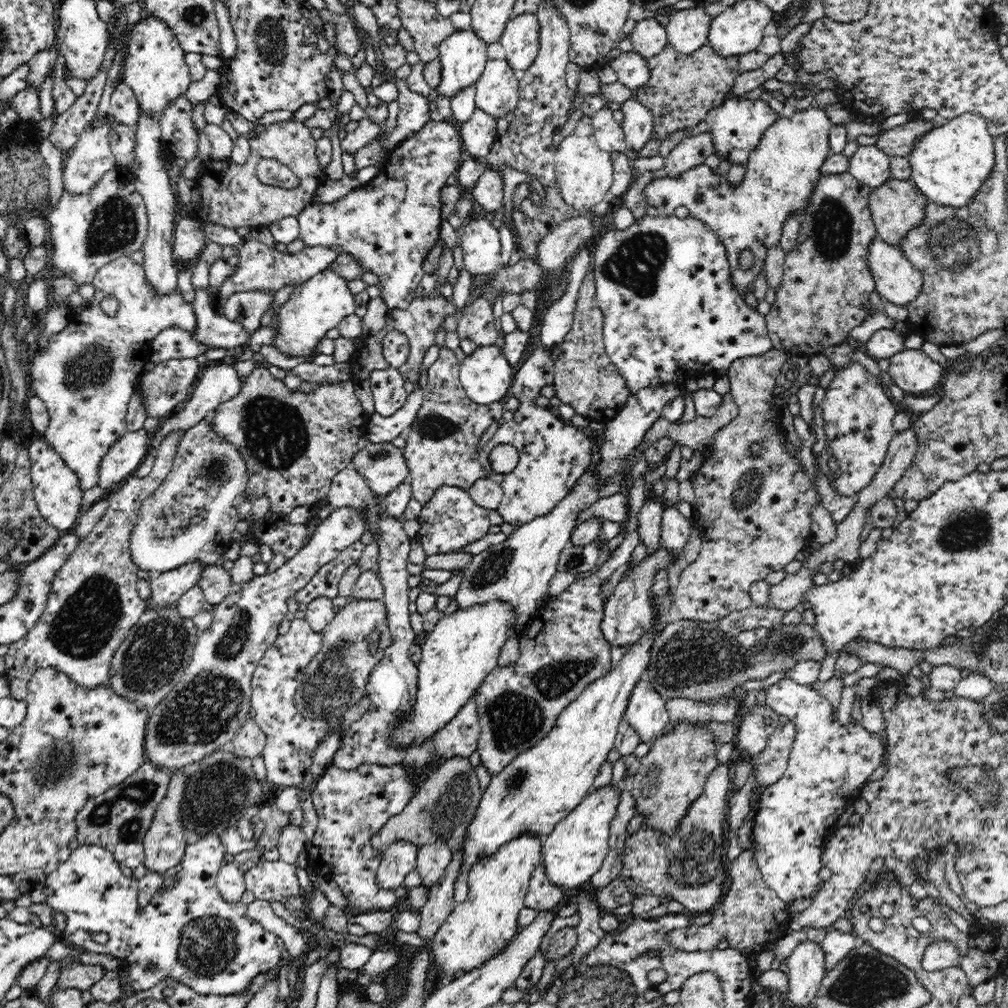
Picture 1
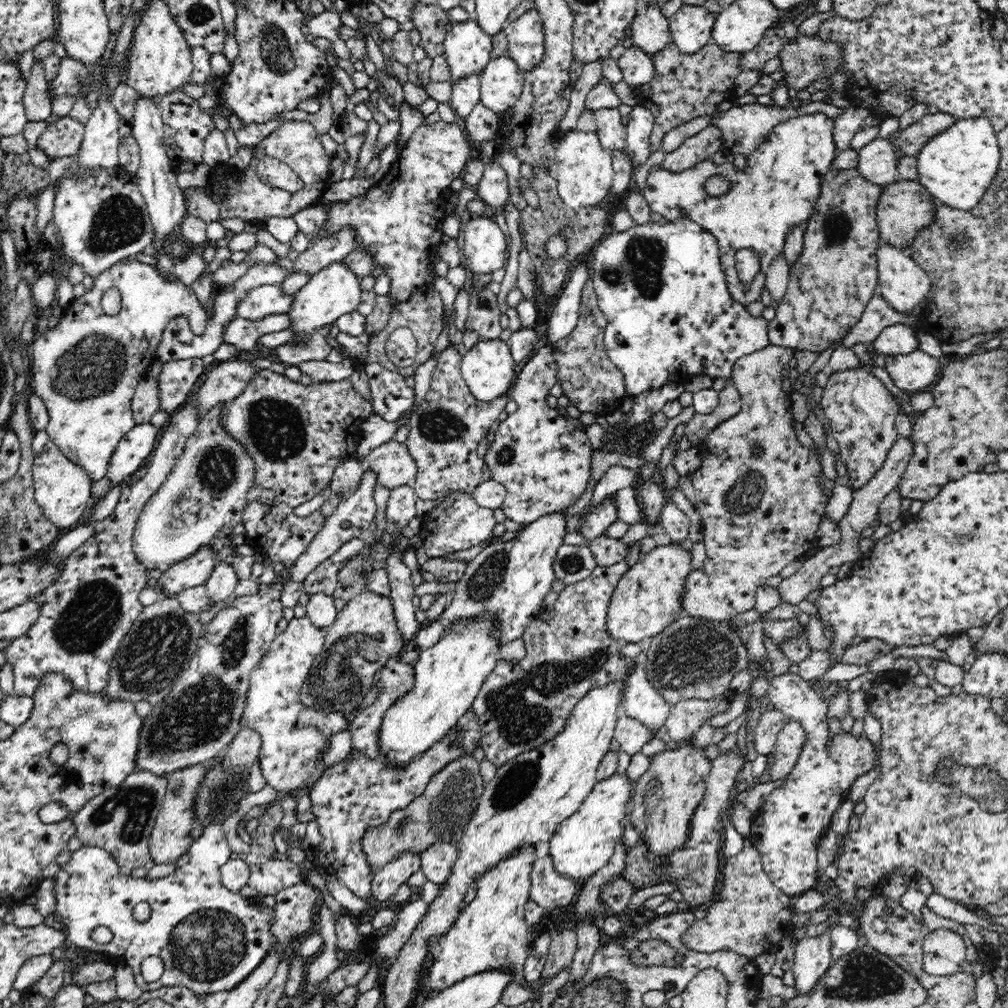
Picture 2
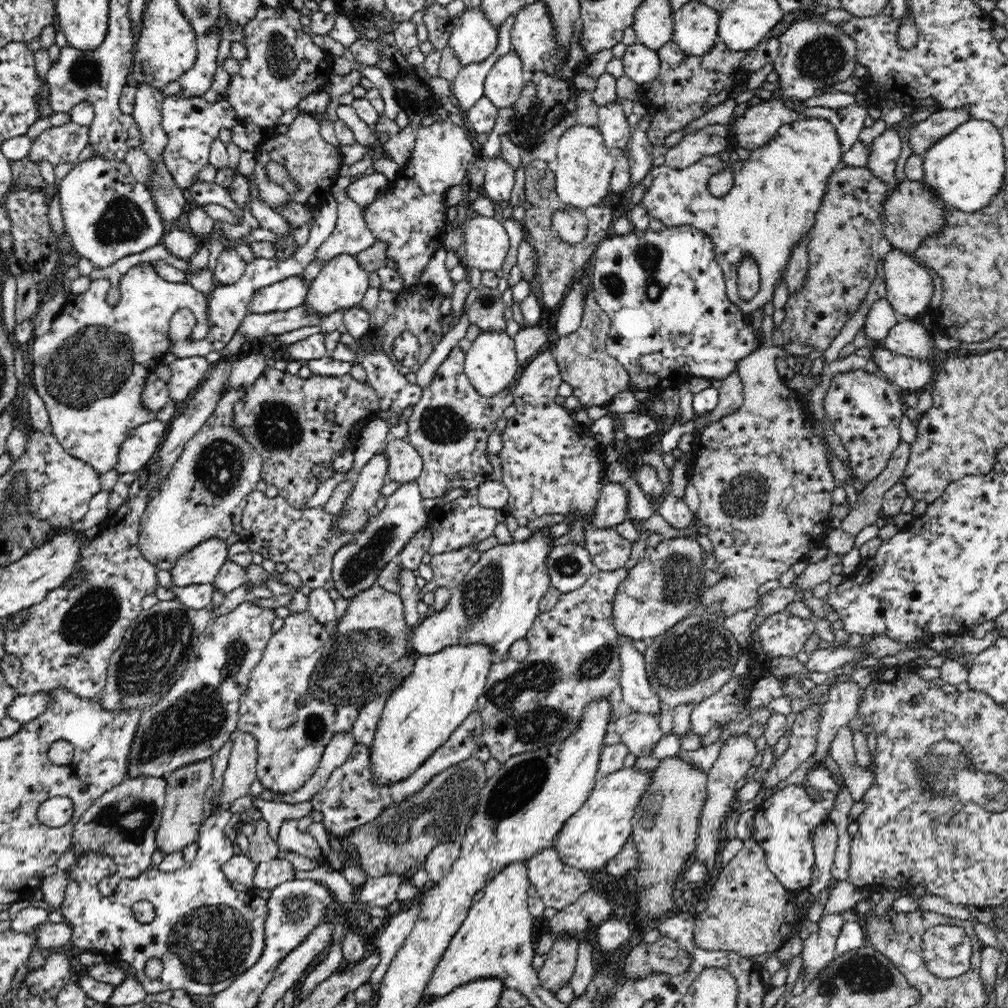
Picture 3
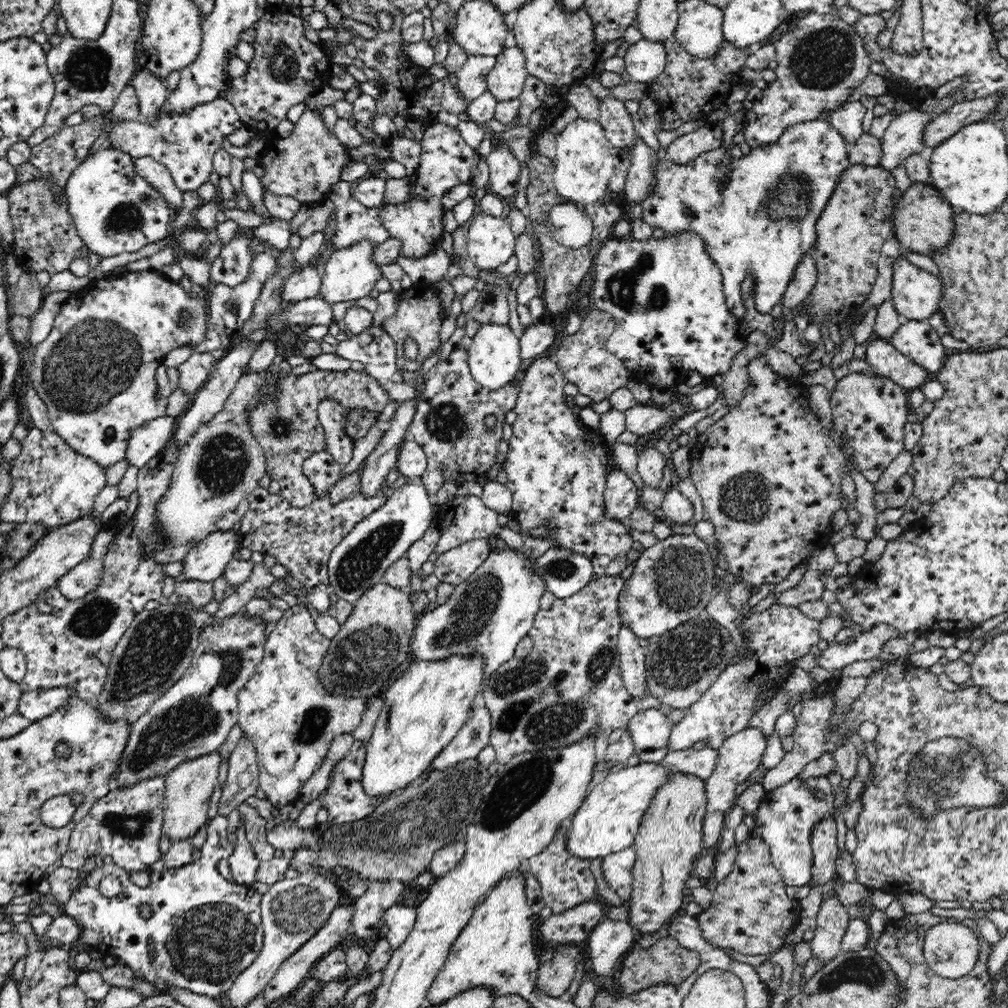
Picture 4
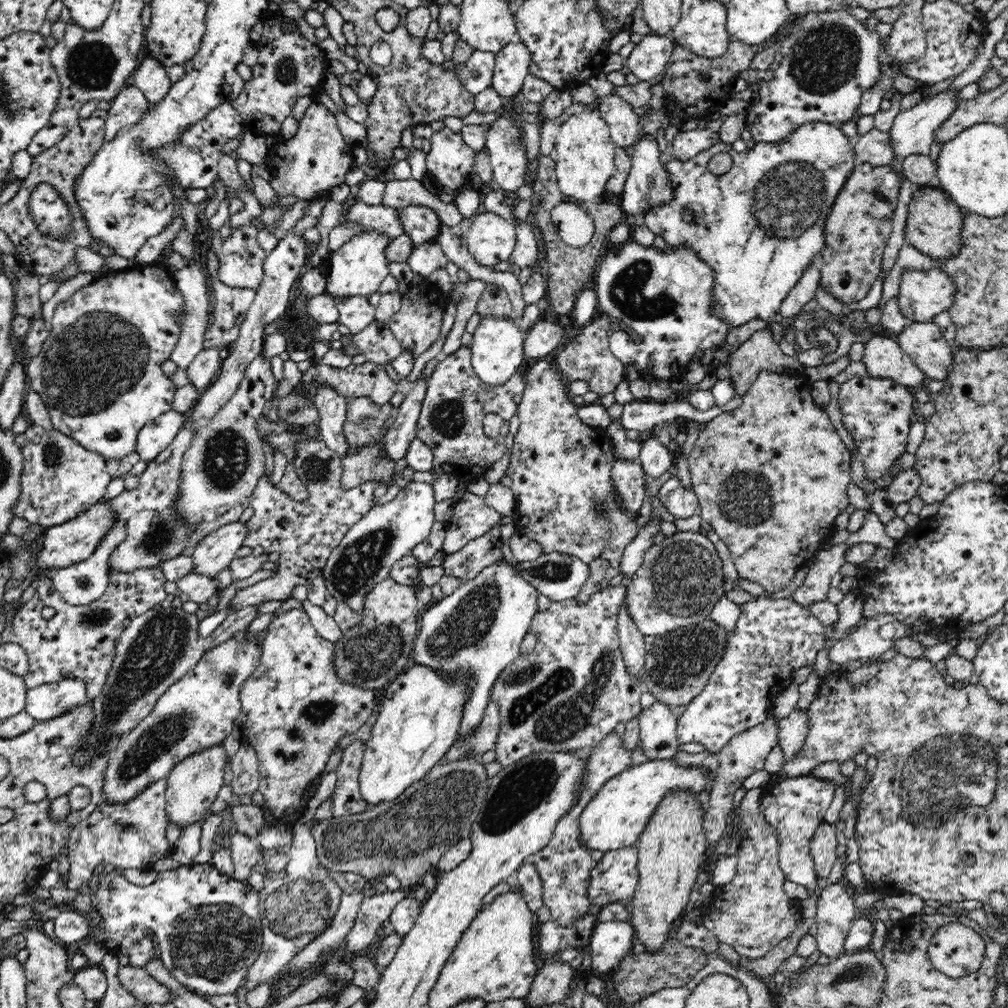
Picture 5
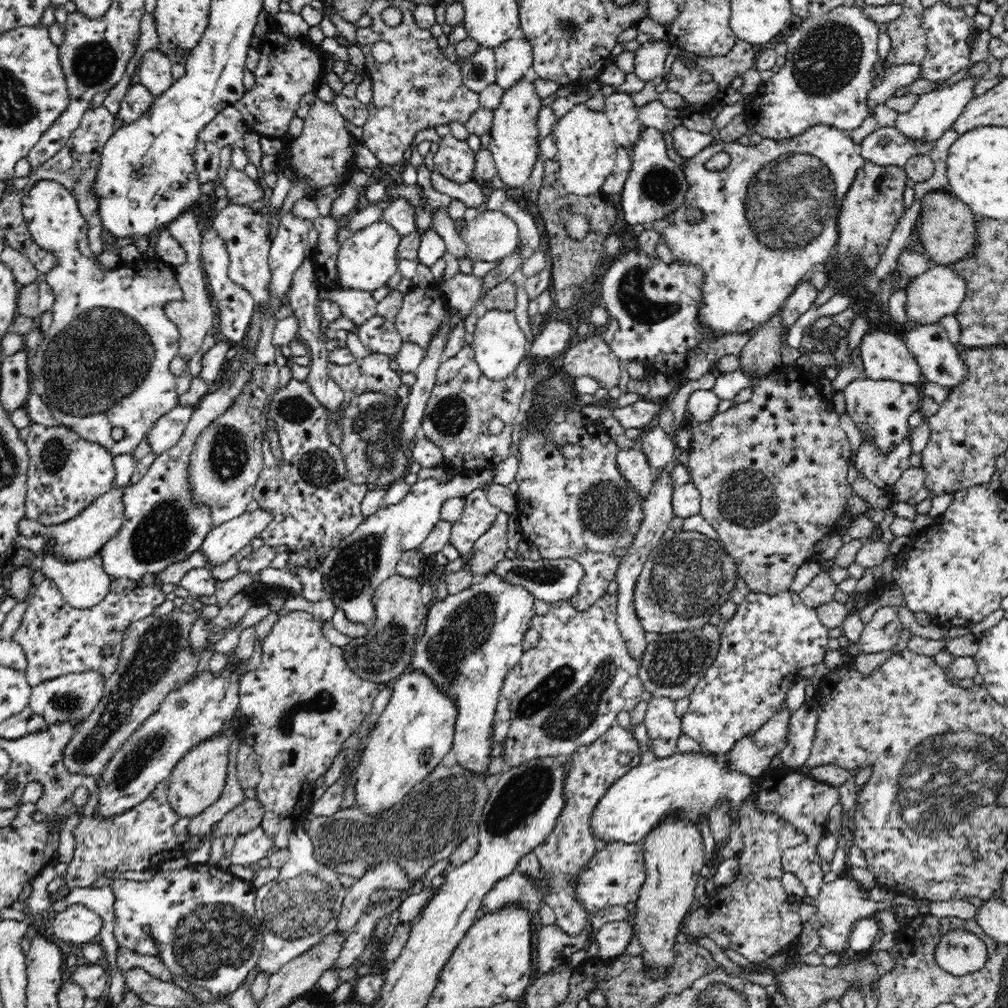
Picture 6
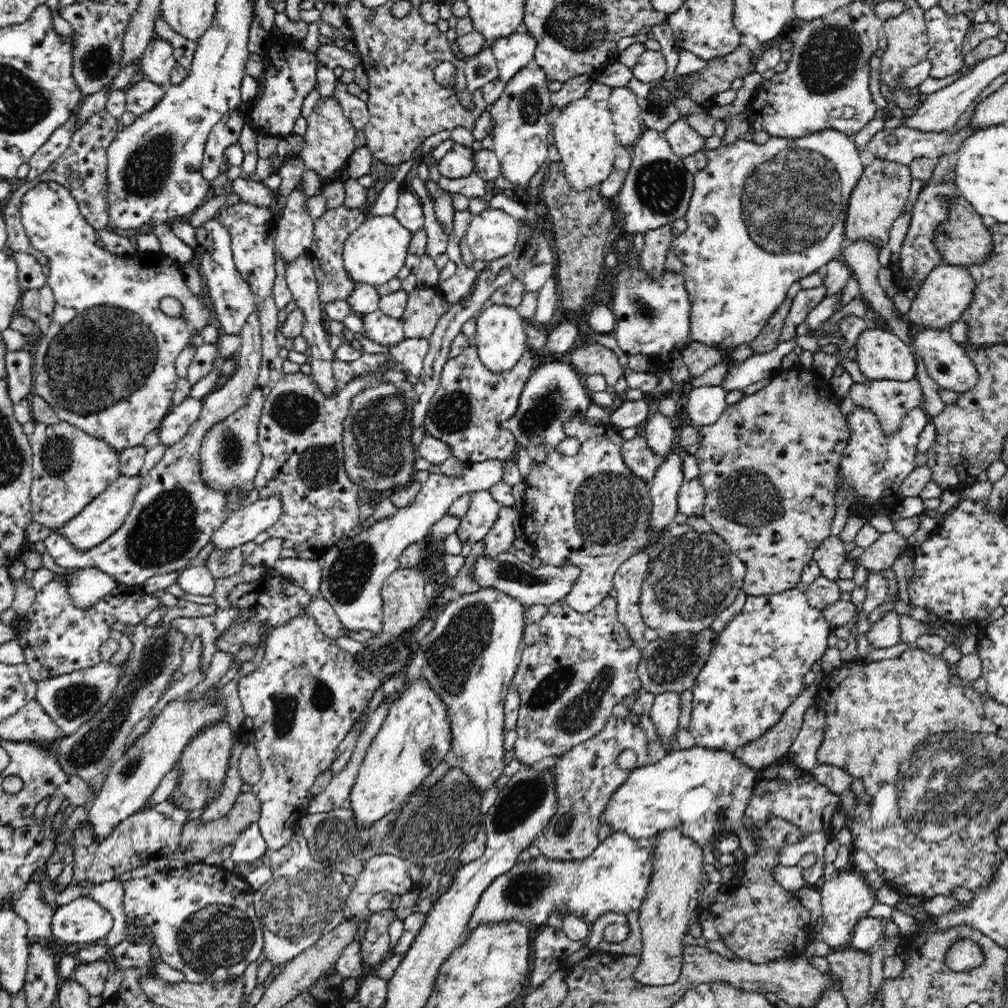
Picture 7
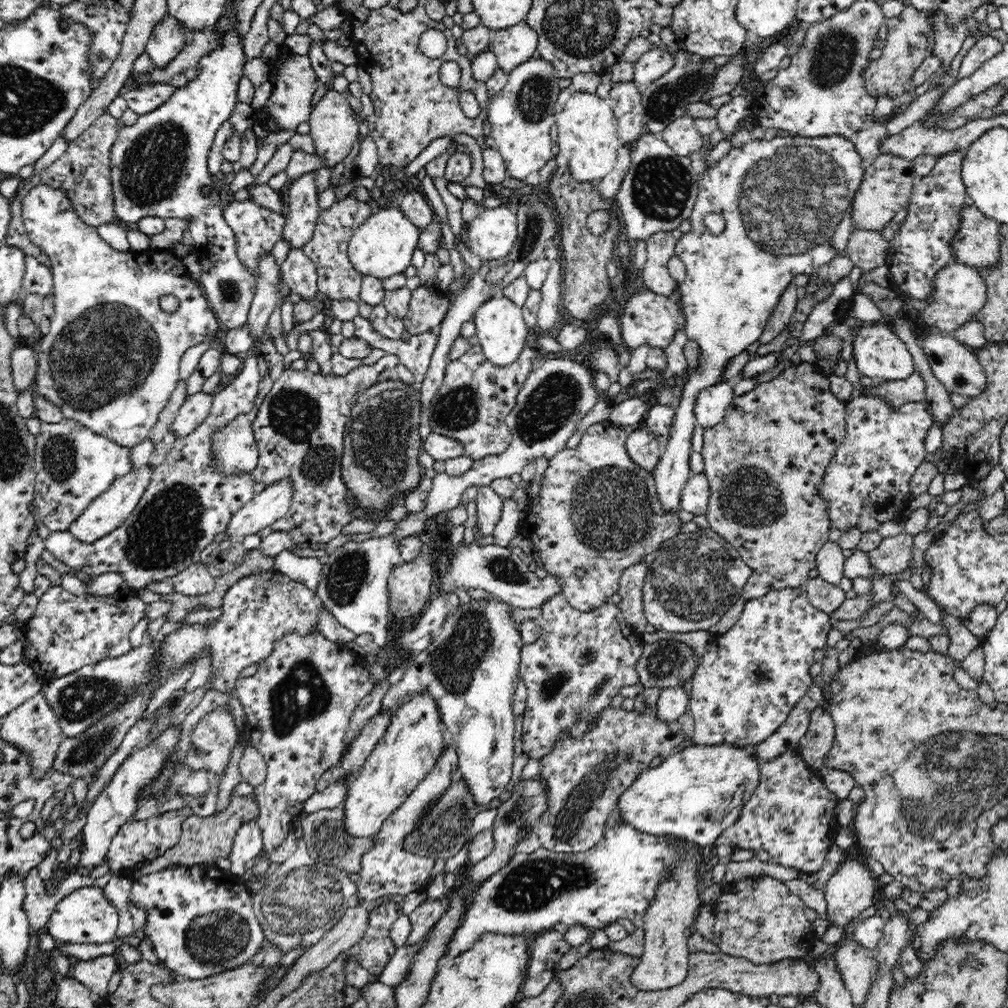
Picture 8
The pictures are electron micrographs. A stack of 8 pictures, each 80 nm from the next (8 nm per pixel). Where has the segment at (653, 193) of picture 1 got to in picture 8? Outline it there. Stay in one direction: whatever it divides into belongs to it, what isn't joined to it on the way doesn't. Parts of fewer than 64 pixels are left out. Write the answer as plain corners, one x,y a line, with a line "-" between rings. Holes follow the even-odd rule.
790,135
786,137
775,137
772,140
766,139
748,139
734,148
731,148
730,152
724,156
714,166
714,168
706,169
699,175
698,179
698,196
692,211
690,221
691,229
685,234
678,234
678,239
675,246
675,254
683,262
686,269
686,276
681,284
678,284
676,290
680,293
680,303
682,303
682,317
684,317
684,330
689,340
697,342
700,347
699,366
696,369
689,370
686,374
686,384
684,384
684,390
682,390
682,396
680,396
680,404
675,410
672,427
669,433
668,440
664,443
664,452
658,460
658,464
653,468
653,477
656,481
656,490
658,490
658,497
660,497
660,503
664,507
664,511
682,511
680,506
682,489
692,474
690,468
690,455
692,454
693,435
697,425
696,415
696,402
698,402
698,396
700,392
708,390
710,386
716,386
716,384
724,383
723,375
725,369
731,362
731,359
739,355
743,350
746,350
750,344
756,342
761,337
764,327
772,314
778,300
780,300
780,294
784,292
784,288
791,284
792,278
796,274
808,274
811,275
821,270
828,264
835,256
842,254
847,249
847,244
852,234
853,223
850,220
852,214
852,203
856,191
859,189
860,183
864,176
864,169
861,166
861,157
858,154
857,148
854,147
850,139
842,136
821,136
806,138
804,136
-
709,212
715,212
716,214
722,214
724,220
726,220
726,230
720,234
720,236
714,236
705,225
704,217

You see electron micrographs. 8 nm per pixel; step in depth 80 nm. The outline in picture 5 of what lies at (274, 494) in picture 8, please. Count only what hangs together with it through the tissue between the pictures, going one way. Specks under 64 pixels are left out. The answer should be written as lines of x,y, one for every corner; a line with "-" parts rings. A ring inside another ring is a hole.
236,520
220,526
197,542
193,552
194,571
215,578
216,574
237,557
243,540
248,536
247,522

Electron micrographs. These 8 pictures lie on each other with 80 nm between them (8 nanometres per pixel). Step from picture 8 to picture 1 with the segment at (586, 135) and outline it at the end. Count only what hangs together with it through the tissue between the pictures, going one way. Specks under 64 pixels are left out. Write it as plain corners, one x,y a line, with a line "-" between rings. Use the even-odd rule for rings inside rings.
572,133
563,138
555,152
556,184
566,204
579,212
590,210
595,204
604,201
606,193
613,183
613,163
611,152
597,145
594,135
578,136

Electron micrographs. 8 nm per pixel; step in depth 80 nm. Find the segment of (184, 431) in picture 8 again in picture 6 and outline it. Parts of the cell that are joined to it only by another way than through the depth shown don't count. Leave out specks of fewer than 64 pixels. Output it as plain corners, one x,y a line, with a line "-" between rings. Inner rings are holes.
178,404
171,412
164,413
147,437
152,447
151,452
160,454
174,447
184,434
188,422
192,420
192,413
197,406
182,406

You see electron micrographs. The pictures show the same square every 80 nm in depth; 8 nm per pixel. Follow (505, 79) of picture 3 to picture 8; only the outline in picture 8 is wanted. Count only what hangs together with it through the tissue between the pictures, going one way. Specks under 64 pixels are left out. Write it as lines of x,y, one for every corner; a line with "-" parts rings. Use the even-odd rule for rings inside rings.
523,21
492,32
490,50
496,55
499,67
509,74
518,64
536,55
538,43
536,31

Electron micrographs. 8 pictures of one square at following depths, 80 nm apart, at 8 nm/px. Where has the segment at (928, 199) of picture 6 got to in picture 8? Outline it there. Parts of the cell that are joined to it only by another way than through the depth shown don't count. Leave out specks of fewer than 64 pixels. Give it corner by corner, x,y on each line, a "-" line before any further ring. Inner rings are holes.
970,204
961,212
961,227
954,237
953,260
954,262
967,264
976,268
996,267
1001,259
1001,224
988,218
983,212
980,212
974,204

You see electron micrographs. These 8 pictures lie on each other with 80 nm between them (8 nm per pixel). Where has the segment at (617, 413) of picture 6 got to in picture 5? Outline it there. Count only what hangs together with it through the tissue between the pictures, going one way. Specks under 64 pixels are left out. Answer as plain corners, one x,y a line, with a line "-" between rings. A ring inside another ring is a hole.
676,399
661,403
636,400
624,405
620,422
626,430
645,433
656,430
663,423
669,423
679,416
691,420
694,418
694,410
689,402
679,402

